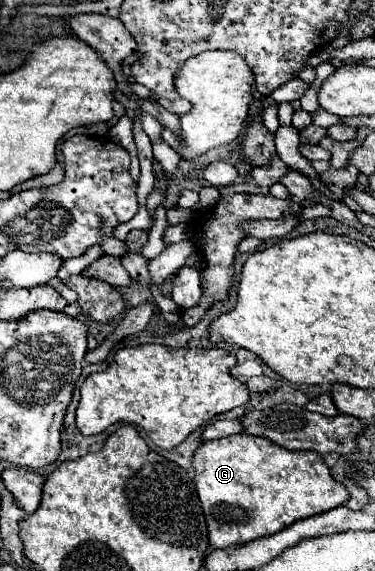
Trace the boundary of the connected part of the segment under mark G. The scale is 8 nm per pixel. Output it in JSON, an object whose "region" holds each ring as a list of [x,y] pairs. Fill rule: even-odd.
{"region":[[[234,435],[234,441],[228,437],[206,441],[196,449],[192,467],[196,471],[194,485],[208,523],[208,543],[212,549],[228,549],[232,545],[242,545],[274,535],[300,519],[324,513],[348,501],[348,491],[332,479],[330,469],[322,457],[310,451],[282,449],[268,443],[264,437]]]}

